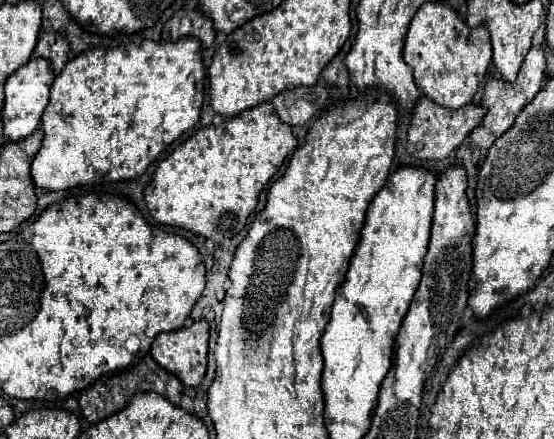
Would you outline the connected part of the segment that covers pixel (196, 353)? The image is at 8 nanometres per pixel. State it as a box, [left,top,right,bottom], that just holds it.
[150,319,208,387]

